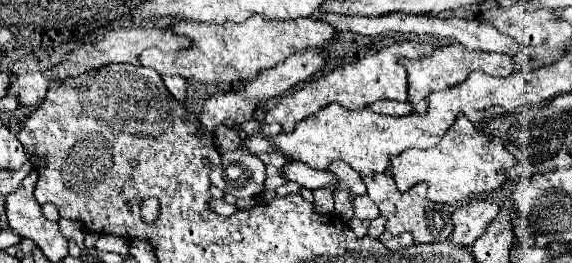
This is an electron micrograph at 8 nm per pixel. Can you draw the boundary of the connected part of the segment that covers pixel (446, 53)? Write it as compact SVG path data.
M452 43L446 47L440 47L434 51L432 57L424 59L406 59L406 71L408 71L408 101L414 105L418 113L426 113L428 109L428 95L432 91L444 91L448 87L460 85L472 71L484 71L490 75L496 75L494 67L500 67L500 59L494 65L494 55L484 51L466 51L460 43Z

